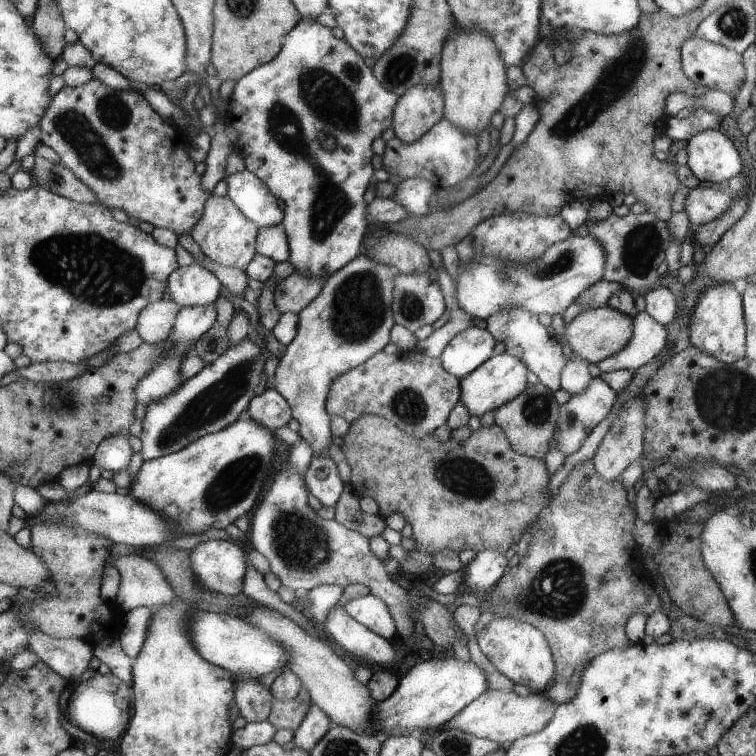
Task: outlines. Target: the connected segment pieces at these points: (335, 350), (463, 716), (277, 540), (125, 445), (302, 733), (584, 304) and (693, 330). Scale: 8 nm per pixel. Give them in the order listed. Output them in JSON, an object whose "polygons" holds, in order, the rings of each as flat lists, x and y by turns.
{"polygons":[[[355,255,349,263,330,274,314,296,296,315,298,325,293,340,286,346,274,372,274,389,290,406,290,416,300,423,297,433,309,444,312,454,327,455,327,446,334,440,330,433,330,415,326,411,326,394,331,380,338,374,365,362,390,342,390,328,394,326,391,310,393,280,397,269,372,259,369,255]],[[487,689,475,700,467,703,467,706,463,707,453,719,449,719,435,730,459,729,464,733,495,741,503,748,509,748,515,739,542,731,554,716,555,708,557,702,549,698,546,692,537,691,519,696,509,689]],[[289,461,283,463,272,474,266,493,249,516,248,532,251,546,267,558,269,570,279,579,280,584,296,592,305,592,318,585,338,584,342,588,348,584,357,583,367,586,372,595,379,597,387,605,390,615,394,617,396,638,403,641,411,640,414,622,406,590,393,582,391,576,385,573,381,561,371,552,367,537,346,529,334,518,322,519,318,512,311,510,311,506,307,504,307,496,309,496,309,490,304,478,297,474]],[[110,434,98,444,97,450,92,455,94,465,101,470,108,470,110,473,127,470,131,448,127,437,120,434]],[[309,703,308,711,293,734,295,747,308,750,321,740,333,724,316,704]],[[599,279,593,284,590,284,590,286,571,303,571,308,567,308,565,314,561,313,560,315,563,316,563,320,567,322,567,320,571,320,571,316,575,316,581,312,581,310,585,310,585,308,603,307,607,299,620,288,623,288,623,286,619,283]],[[730,284,712,285,700,295,696,306,691,310,690,345,714,356,723,363,734,363,746,356,746,325,742,315,742,295]]]}

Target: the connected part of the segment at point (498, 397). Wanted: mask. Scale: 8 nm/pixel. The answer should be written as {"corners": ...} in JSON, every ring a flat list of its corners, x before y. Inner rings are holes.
{"corners":[[503,352,499,355,491,355,459,379,458,403,464,406,470,418,481,417,489,410,494,411,497,407,501,407,502,404,514,399,515,395,518,395,526,387,527,371,526,365,510,353]]}

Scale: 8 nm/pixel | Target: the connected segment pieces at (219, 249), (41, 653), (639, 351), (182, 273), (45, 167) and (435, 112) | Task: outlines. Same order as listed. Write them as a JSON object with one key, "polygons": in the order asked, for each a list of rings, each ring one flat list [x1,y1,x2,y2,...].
{"polygons":[[[211,193,210,198,204,204,202,218,198,220,198,224,189,235,199,245,205,258,226,267,245,269,247,262,255,254,255,232,258,231,258,227,253,221,243,216,229,197]],[[33,631,30,634,29,648,33,650,40,658,41,661,45,661,57,674,64,676,70,684,77,683,82,674,88,669,87,663,93,656,91,652,91,644,83,639,76,639,75,637,70,639,56,639,41,631]],[[645,311,633,318,633,336,621,351,596,363,600,372,628,369,634,372,639,366,651,361,666,345,666,330]],[[195,262,173,268,166,287,171,300,180,307,211,304,223,288,214,273]],[[35,156,34,168,30,173,33,182,45,190,81,204,97,203,95,194,91,192,87,184,61,161,55,163,47,158]],[[415,83,395,103,390,127,395,138,410,143,416,141,437,121,443,119,444,98,437,83]]]}

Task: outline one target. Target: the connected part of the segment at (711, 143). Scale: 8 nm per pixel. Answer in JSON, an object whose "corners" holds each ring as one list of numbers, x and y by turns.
{"corners":[[705,129,696,132,686,149,686,165,699,182,724,183,739,175,739,154,733,142,720,129]]}

